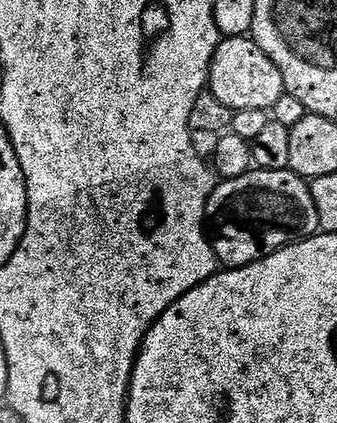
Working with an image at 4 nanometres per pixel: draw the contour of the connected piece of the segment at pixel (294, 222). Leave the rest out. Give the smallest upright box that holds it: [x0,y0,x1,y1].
[206,169,319,269]

